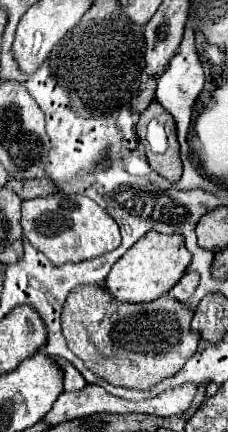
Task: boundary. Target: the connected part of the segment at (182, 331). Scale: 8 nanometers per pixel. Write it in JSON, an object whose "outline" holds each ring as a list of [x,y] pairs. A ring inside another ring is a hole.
{"outline":[[[78,286],[68,296],[68,302],[62,310],[62,332],[68,342],[68,348],[92,370],[98,378],[132,390],[152,390],[158,382],[172,378],[182,366],[196,354],[196,346],[200,336],[190,330],[192,310],[188,304],[178,302],[170,294],[160,296],[146,306],[114,302],[114,298],[100,286]]]}

